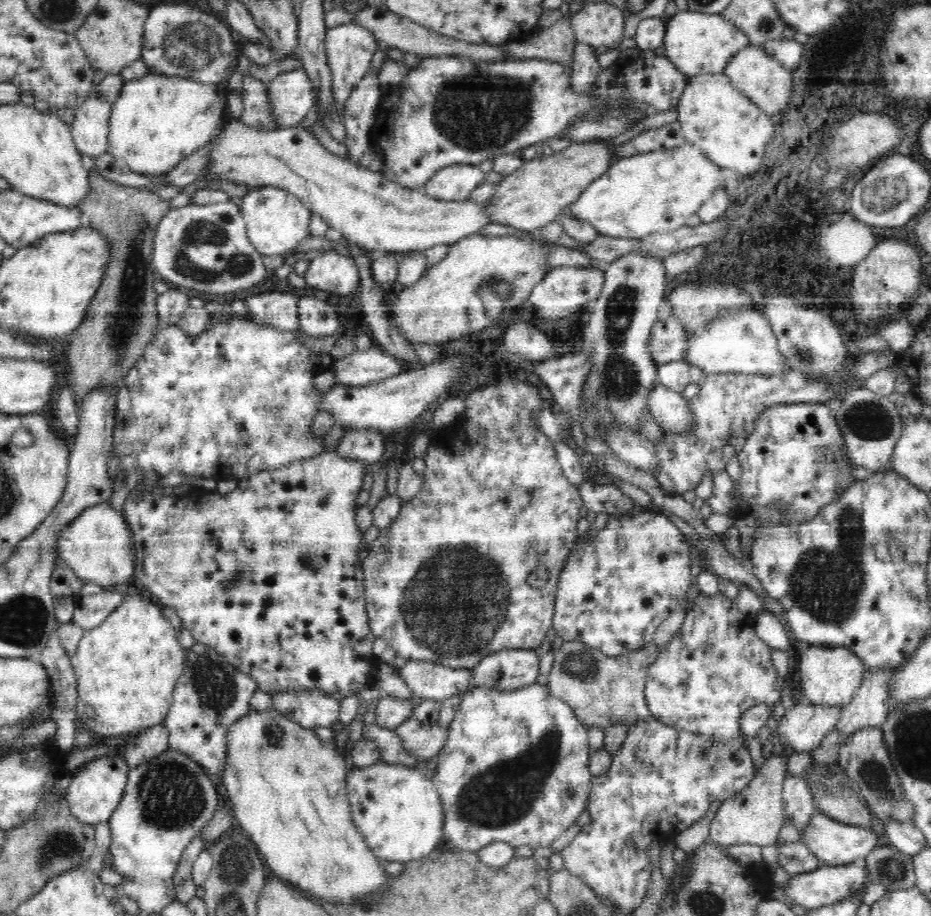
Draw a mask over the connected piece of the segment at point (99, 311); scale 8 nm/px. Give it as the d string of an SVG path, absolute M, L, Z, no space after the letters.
M92 169L89 175L90 192L77 208L82 211L82 225L90 226L104 233L108 241L110 259L105 269L105 276L97 294L90 301L86 310L86 318L76 331L72 331L65 340L65 353L68 364L69 388L74 393L76 406L82 404L89 393L117 390L116 385L123 382L135 362L142 356L145 348L151 343L160 330L158 313L156 308L157 293L153 288L154 281L158 278L152 264L152 252L154 252L154 233L163 216L170 210L170 201L165 200L153 191L145 191L128 186L118 185L104 177L100 177L98 171Z

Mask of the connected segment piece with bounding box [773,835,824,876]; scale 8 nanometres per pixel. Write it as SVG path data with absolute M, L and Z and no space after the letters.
M779 835L773 844L778 848L778 862L789 875L798 876L798 874L812 872L812 870L824 866L819 858L800 840L788 844L778 844L778 840L782 840Z

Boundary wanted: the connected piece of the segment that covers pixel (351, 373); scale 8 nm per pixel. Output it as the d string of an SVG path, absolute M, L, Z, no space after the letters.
M374 344L365 351L353 350L343 359L334 361L330 368L335 371L335 385L364 388L401 373L406 363Z

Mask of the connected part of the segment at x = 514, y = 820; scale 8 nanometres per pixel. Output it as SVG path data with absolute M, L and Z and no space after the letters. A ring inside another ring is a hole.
M536 682L506 691L494 688L485 689L481 686L470 688L461 695L460 708L458 708L454 720L449 724L448 730L448 739L442 751L438 754L437 769L431 774L434 787L442 798L442 807L444 808L445 822L442 840L445 840L447 844L446 851L477 852L477 850L496 841L508 842L514 847L514 850L522 845L528 845L534 850L538 847L550 847L562 832L566 832L576 822L576 819L587 811L593 780L589 766L590 752L587 729L578 721L570 705L554 698L546 685L540 685Z

